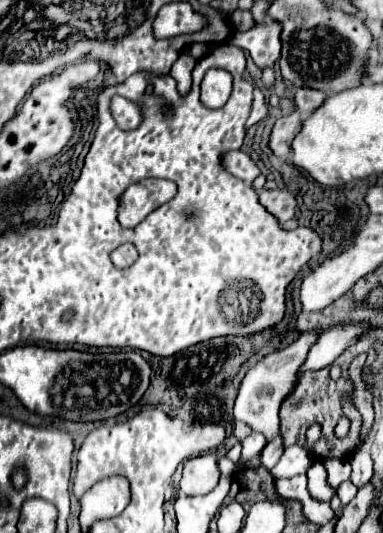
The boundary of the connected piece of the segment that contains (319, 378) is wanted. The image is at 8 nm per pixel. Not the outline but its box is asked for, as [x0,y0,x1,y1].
[279,375,361,459]

